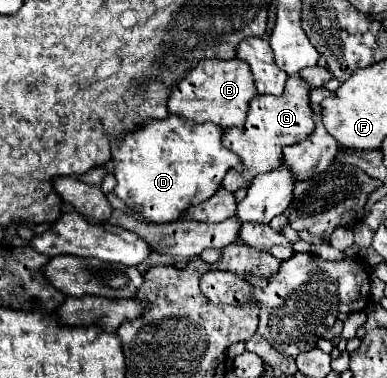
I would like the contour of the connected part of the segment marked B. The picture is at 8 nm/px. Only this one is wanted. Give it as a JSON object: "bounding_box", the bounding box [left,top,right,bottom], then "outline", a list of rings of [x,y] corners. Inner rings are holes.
{"bounding_box":[169,59,257,129],"outline":[[[201,59],[189,75],[179,83],[179,87],[173,89],[169,97],[169,111],[187,119],[193,119],[197,123],[215,123],[223,129],[237,127],[245,121],[249,101],[257,95],[257,89],[253,87],[253,75],[249,71],[249,65],[241,59]]]}

